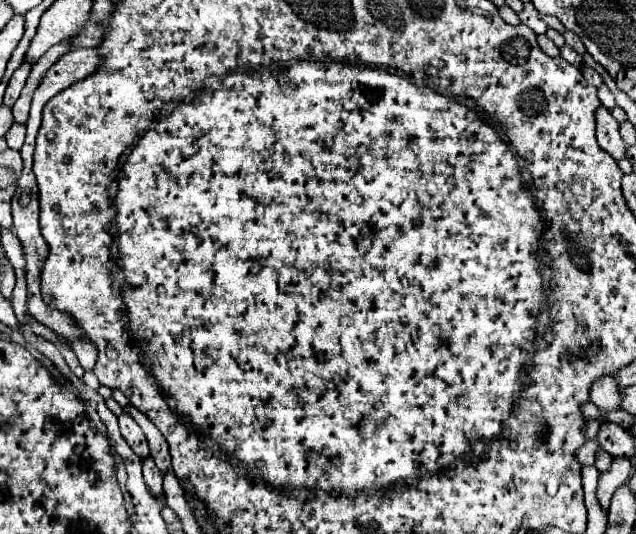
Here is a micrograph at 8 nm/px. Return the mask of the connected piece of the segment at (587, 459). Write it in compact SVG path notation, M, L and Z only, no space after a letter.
M587 440L581 448L578 448L575 452L577 460L581 460L583 466L593 465L596 460L596 450L599 446L597 440Z

